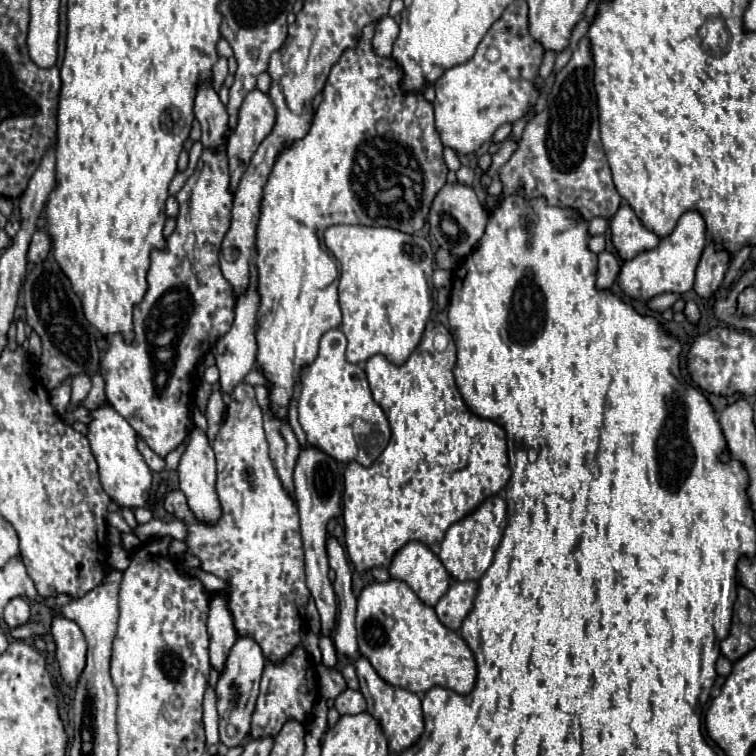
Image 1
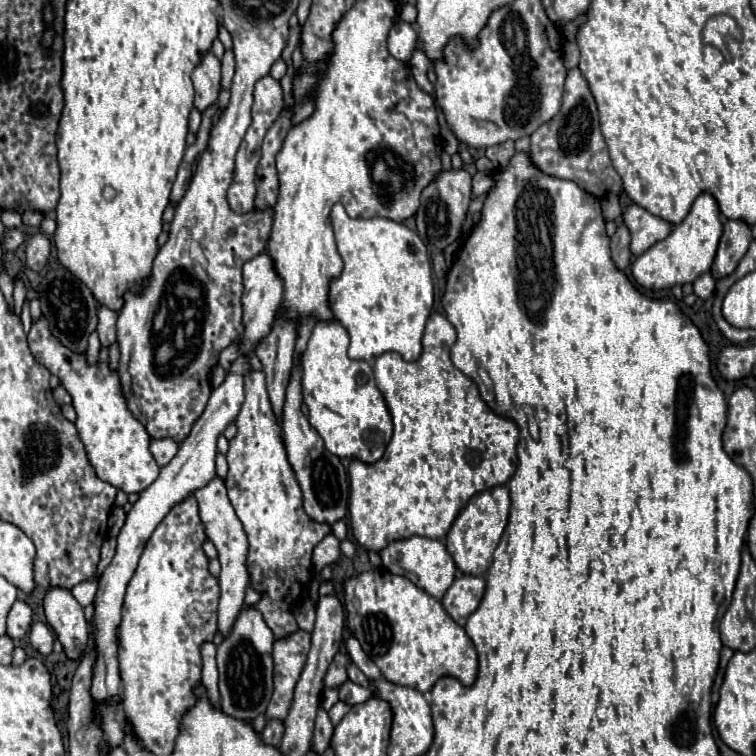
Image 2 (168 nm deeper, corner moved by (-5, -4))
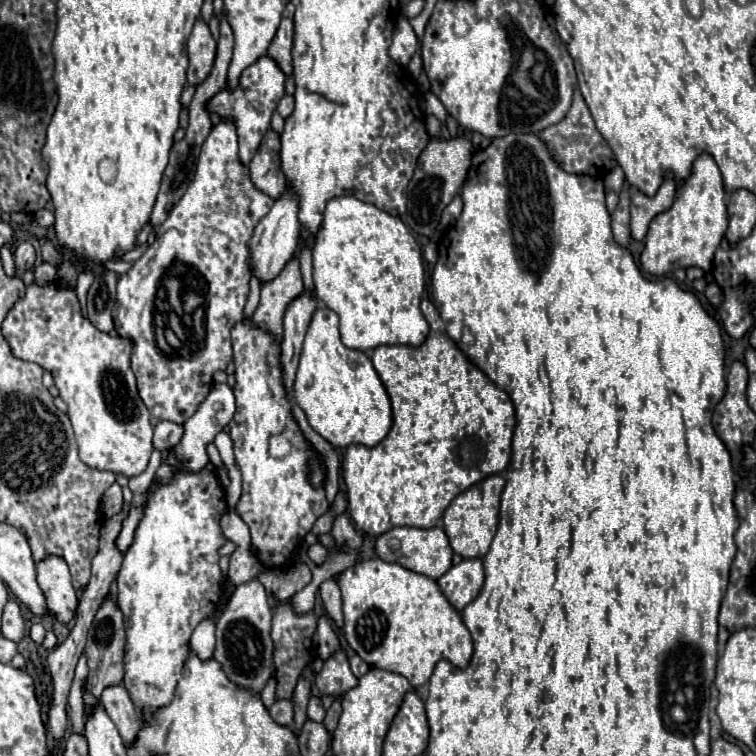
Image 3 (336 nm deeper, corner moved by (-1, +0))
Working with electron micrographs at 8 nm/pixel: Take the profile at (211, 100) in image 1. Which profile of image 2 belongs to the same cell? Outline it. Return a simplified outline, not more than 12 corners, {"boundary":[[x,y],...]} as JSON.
{"boundary":[[204,54],[192,72],[194,106],[200,112],[218,102],[220,60]]}

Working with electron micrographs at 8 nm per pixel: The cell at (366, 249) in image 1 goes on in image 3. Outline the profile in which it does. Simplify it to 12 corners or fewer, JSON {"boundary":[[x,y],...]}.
{"boundary":[[332,198],[312,256],[344,346],[420,346],[422,250]]}

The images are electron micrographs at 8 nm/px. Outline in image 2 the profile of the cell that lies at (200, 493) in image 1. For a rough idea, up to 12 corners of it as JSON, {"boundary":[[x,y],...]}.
{"boundary":[[220,476],[194,492],[222,564],[218,630],[244,608],[248,540]]}

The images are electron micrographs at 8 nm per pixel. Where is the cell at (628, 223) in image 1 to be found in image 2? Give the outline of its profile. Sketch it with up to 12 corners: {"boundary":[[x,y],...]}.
{"boundary":[[636,204],[624,210],[630,252],[640,256],[672,230]]}

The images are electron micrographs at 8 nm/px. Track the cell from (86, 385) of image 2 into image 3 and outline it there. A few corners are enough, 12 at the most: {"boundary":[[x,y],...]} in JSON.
{"boundary":[[30,284],[2,332],[54,376],[80,460],[138,476],[150,412],[132,342],[76,288]]}

